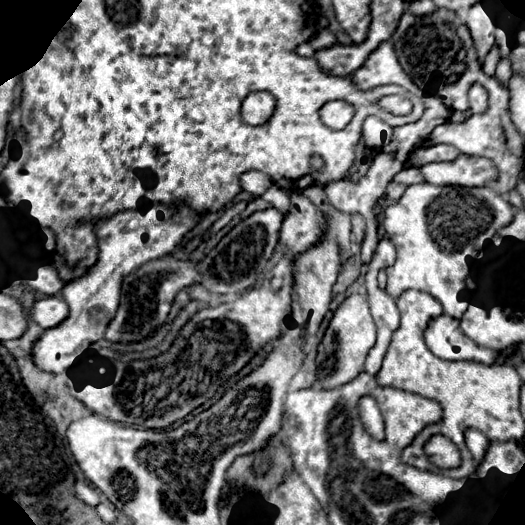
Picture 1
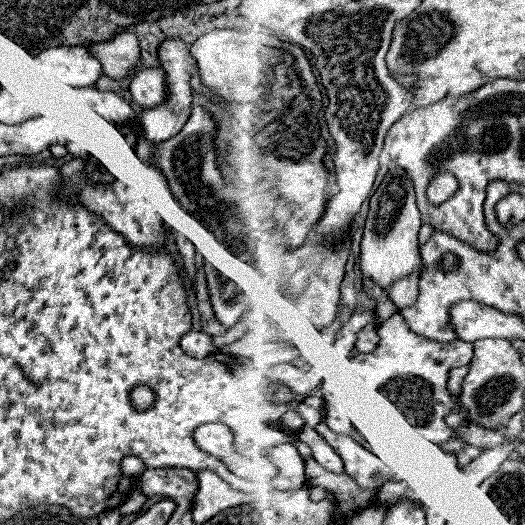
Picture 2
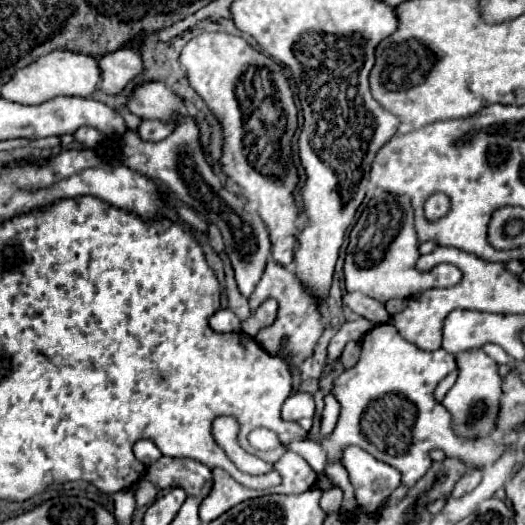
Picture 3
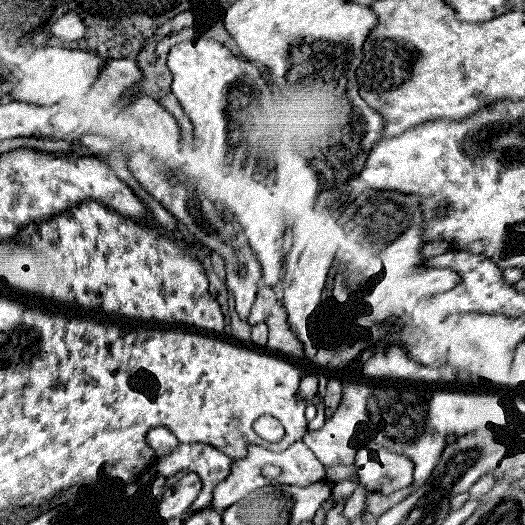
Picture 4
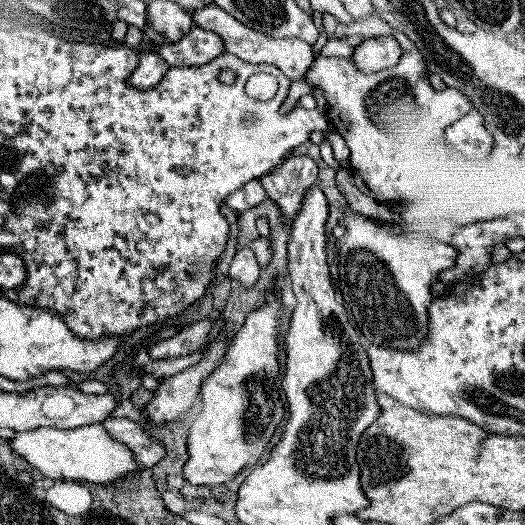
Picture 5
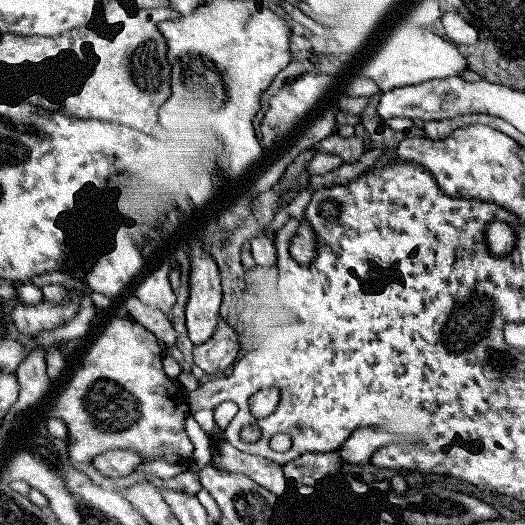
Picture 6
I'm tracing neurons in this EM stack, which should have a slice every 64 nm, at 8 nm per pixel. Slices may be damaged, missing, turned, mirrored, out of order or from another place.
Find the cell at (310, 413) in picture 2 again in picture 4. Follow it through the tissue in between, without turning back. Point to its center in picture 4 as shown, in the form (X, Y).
(309, 385)

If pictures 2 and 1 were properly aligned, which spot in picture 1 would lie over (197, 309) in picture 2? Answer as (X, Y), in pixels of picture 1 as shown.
(239, 209)

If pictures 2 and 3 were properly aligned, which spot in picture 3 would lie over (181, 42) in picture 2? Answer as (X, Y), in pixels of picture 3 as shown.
(173, 48)

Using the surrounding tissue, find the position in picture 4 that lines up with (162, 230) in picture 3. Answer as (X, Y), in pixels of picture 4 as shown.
(167, 260)

